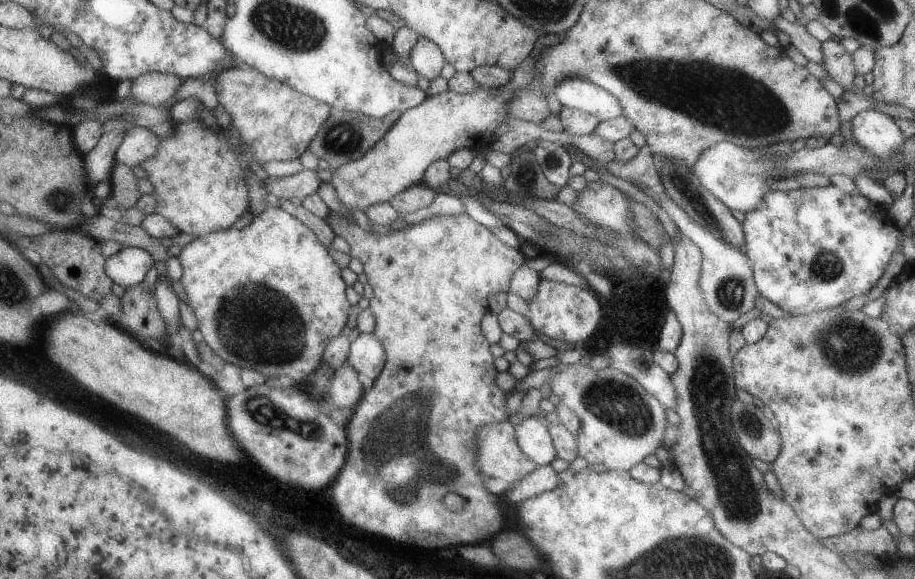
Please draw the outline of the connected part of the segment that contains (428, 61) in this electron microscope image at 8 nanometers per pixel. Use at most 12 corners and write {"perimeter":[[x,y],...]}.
{"perimeter":[[422,37],[411,60],[421,75],[433,81],[447,58],[436,41]]}

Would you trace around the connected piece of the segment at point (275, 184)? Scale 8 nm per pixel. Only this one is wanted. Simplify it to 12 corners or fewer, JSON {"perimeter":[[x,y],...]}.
{"perimeter":[[306,169],[291,177],[270,176],[264,186],[281,199],[316,194],[322,170]]}

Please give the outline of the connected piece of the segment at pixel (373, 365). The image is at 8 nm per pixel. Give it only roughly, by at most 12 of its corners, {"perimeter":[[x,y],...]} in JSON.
{"perimeter":[[376,333],[353,342],[349,362],[377,381],[389,354]]}

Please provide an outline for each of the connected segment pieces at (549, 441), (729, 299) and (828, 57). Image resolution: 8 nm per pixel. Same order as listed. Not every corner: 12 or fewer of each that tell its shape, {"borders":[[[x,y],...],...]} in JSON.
{"borders":[[[536,415],[521,422],[522,450],[540,467],[559,458],[549,423]],[[666,192],[658,204],[703,254],[708,308],[734,323],[759,295],[751,258]],[[838,38],[822,43],[823,66],[844,91],[858,73]]]}

